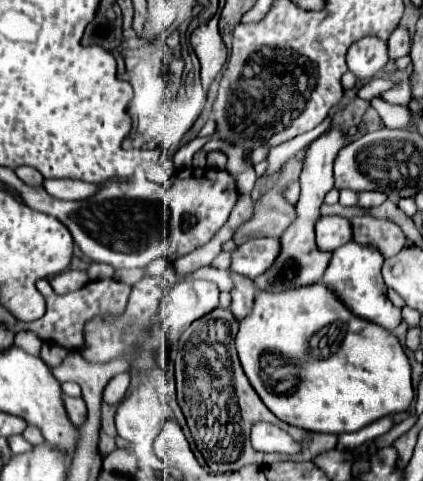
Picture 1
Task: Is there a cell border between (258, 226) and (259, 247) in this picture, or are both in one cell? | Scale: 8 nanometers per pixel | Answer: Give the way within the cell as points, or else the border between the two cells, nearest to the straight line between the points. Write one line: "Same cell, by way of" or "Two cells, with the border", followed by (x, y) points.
Two cells, with the border (237, 246), (241, 246), (244, 242), (247, 242), (248, 240), (254, 238), (270, 237), (279, 239)

